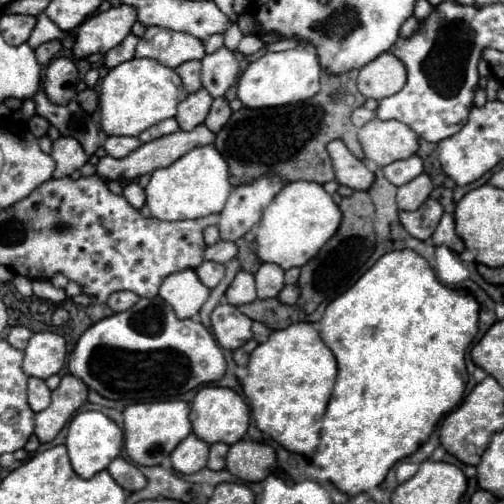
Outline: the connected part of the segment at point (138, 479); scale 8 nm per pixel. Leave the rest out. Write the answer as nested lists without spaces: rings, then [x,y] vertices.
[[[115,458],[107,472],[113,476],[113,480],[127,492],[137,492],[147,486],[147,478],[141,474],[141,470],[123,458]]]

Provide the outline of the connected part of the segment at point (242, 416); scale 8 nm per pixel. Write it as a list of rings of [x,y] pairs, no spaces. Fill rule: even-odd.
[[[203,386],[193,402],[191,402],[191,414],[189,420],[193,424],[193,434],[197,438],[201,438],[207,444],[215,444],[215,442],[223,442],[223,444],[235,444],[239,442],[247,428],[249,428],[249,408],[243,402],[243,398],[229,390],[229,388],[219,388],[219,386]]]

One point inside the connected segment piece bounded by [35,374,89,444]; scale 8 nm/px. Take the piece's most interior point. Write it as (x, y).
(71, 395)

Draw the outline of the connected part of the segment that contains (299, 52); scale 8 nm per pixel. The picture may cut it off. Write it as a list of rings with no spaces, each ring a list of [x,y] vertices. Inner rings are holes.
[[[297,46],[285,52],[267,52],[259,60],[251,62],[247,70],[241,74],[237,84],[237,98],[247,108],[287,106],[313,98],[319,92],[319,80],[321,80],[321,66],[313,50]]]

